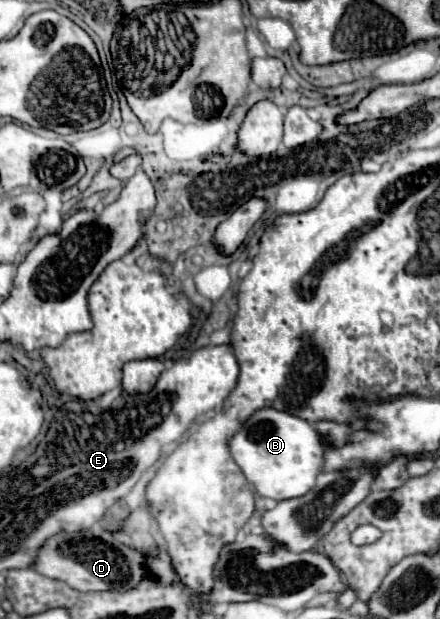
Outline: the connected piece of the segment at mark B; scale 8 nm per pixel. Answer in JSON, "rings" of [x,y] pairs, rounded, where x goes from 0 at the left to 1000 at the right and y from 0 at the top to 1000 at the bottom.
{"rings":[[[593,661],[530,706],[525,735],[593,803],[643,809],[711,790],[720,767],[734,761],[739,719],[702,680],[630,661]]]}

